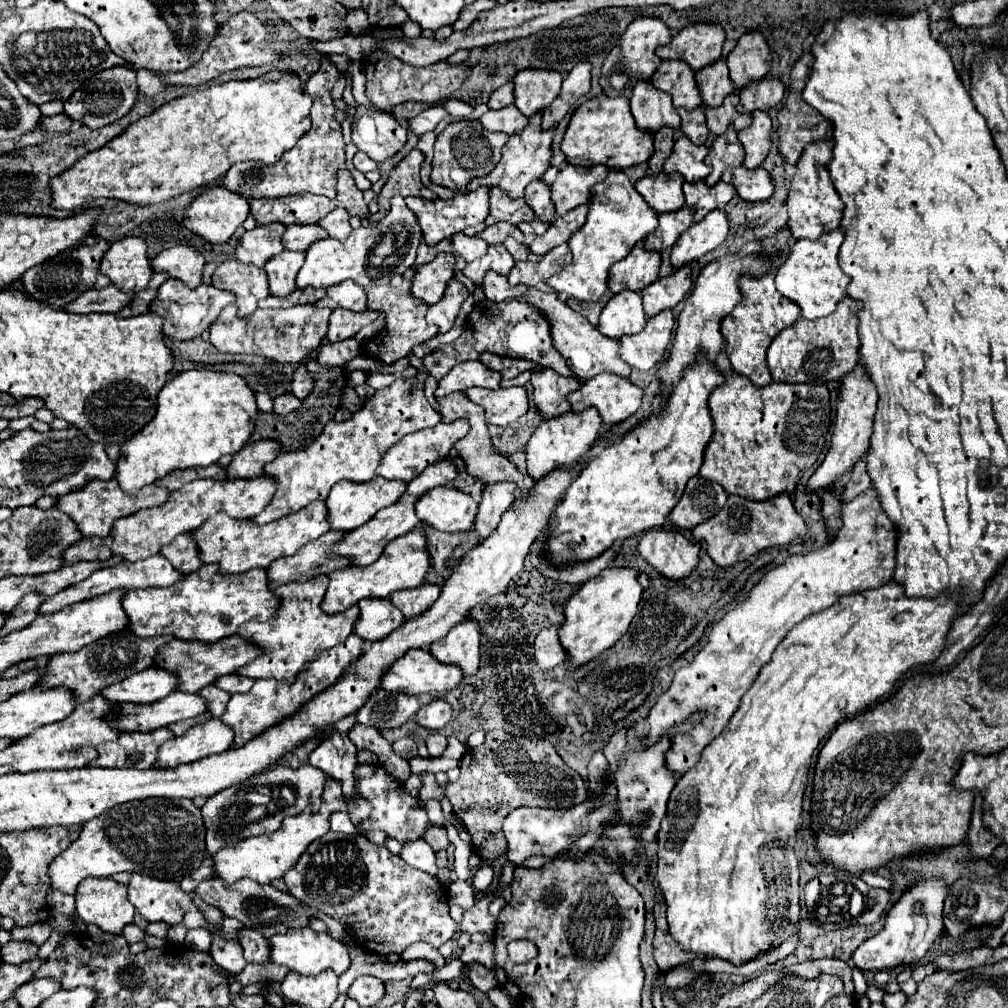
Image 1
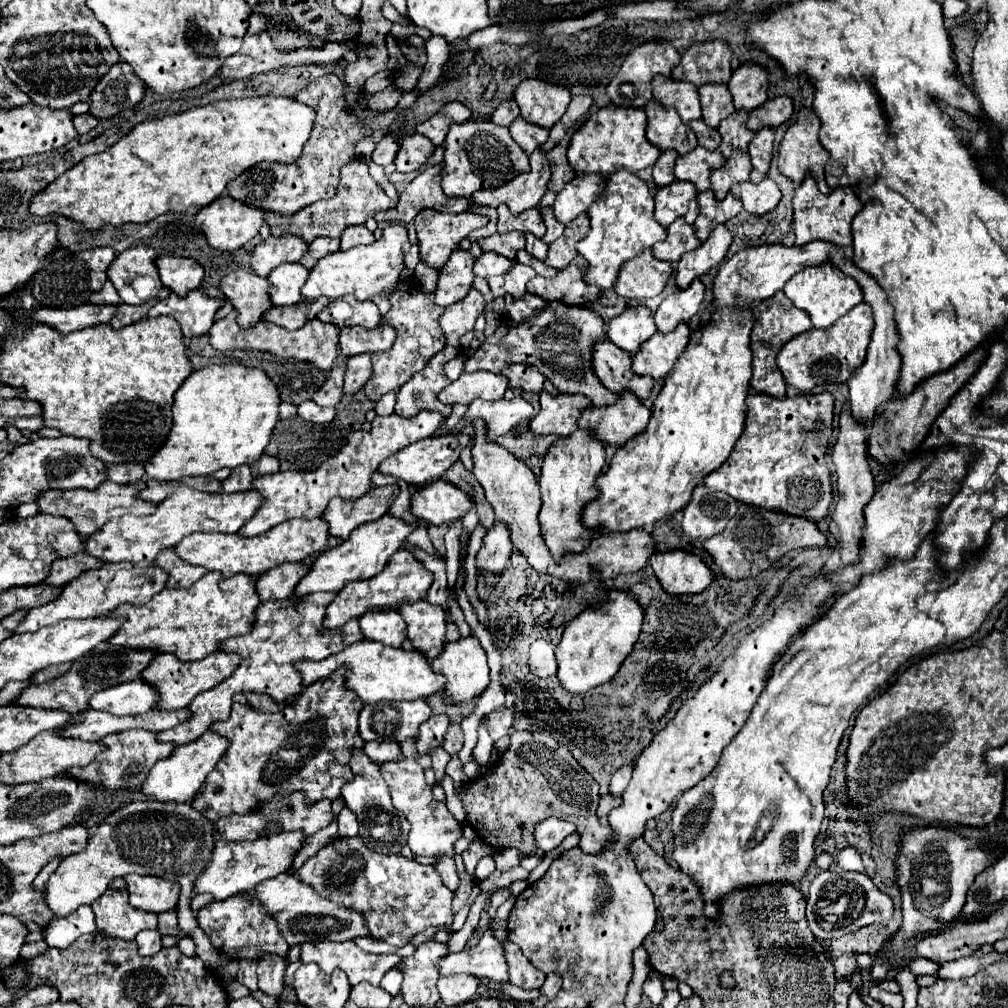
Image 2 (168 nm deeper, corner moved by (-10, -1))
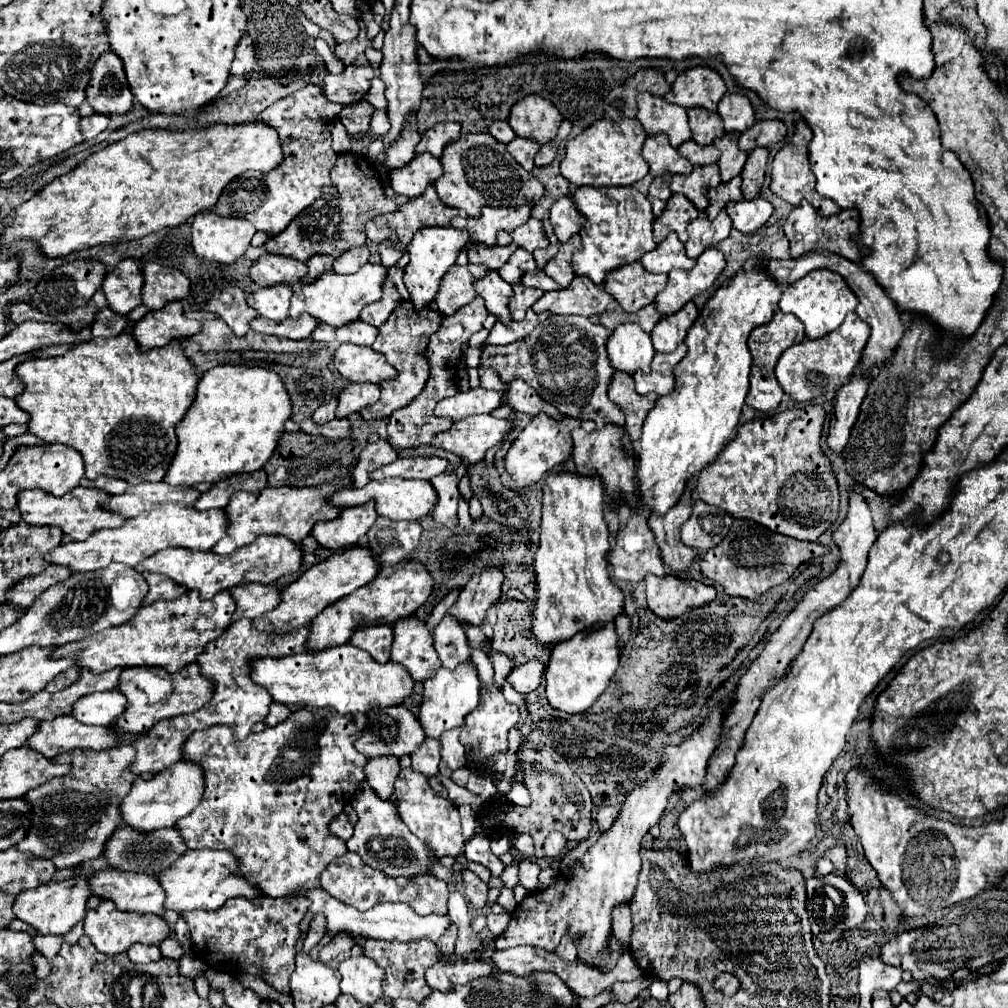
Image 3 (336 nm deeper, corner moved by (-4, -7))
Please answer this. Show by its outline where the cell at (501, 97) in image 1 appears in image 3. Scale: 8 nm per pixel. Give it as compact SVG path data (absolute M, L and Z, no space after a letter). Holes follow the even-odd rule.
M494 122L494 124L488 128L488 132L490 132L498 142L506 142L506 144L512 142L514 136L516 136L508 122Z

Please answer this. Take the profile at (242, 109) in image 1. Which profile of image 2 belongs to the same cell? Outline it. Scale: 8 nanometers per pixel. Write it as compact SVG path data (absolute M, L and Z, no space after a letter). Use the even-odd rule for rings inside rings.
M256 96L218 100L206 106L196 106L186 112L140 122L128 136L104 150L102 154L80 160L74 168L66 170L60 178L46 186L34 202L30 212L36 216L62 214L76 222L82 222L86 230L96 230L104 224L122 226L126 222L150 222L164 212L182 212L190 206L206 206L216 200L226 184L250 166L272 160L292 164L302 154L302 146L308 140L314 126L316 110L286 96Z

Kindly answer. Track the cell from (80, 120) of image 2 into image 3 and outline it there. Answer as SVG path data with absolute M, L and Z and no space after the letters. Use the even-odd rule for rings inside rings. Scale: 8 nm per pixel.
M94 114L94 116L82 118L80 126L82 126L82 134L84 134L84 138L90 140L90 138L98 136L100 132L104 132L104 130L108 128L108 122L110 122L110 118L104 116L104 114L102 114L102 116L100 116L100 114Z

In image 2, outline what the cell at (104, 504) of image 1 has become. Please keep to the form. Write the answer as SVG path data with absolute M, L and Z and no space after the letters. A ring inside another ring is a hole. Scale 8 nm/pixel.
M102 482L98 488L94 490L86 490L86 488L78 488L78 490L50 490L50 492L42 492L42 496L38 496L38 506L42 512L52 514L52 516L66 516L68 520L72 520L72 524L76 526L76 532L80 536L92 536L94 532L98 532L98 528L102 528L102 524L112 518L112 516L124 516L124 514L150 514L154 512L156 504L150 504L146 500L142 500L142 490L146 488L146 482L136 482L136 484L116 484L116 482Z

